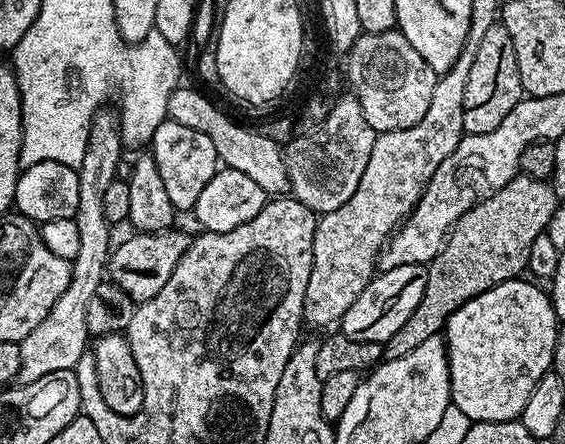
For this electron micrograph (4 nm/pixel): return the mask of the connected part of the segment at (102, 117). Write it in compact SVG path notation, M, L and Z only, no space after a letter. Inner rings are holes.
M103 108L94 113L94 119L88 132L88 144L84 152L84 160L76 167L78 179L80 180L80 204L74 213L74 223L78 226L80 232L80 252L72 259L72 277L66 283L66 291L56 300L56 304L50 306L48 316L28 332L26 338L20 342L20 372L17 376L19 383L25 384L35 382L52 372L61 370L74 370L77 362L81 360L82 353L87 353L88 335L86 333L86 313L88 312L88 300L92 300L92 292L104 281L104 271L108 266L108 255L112 249L110 242L110 231L112 226L106 221L104 212L104 194L108 186L119 177L118 165L122 162L122 150L124 151L124 139L122 136L122 124L120 114L117 109Z

